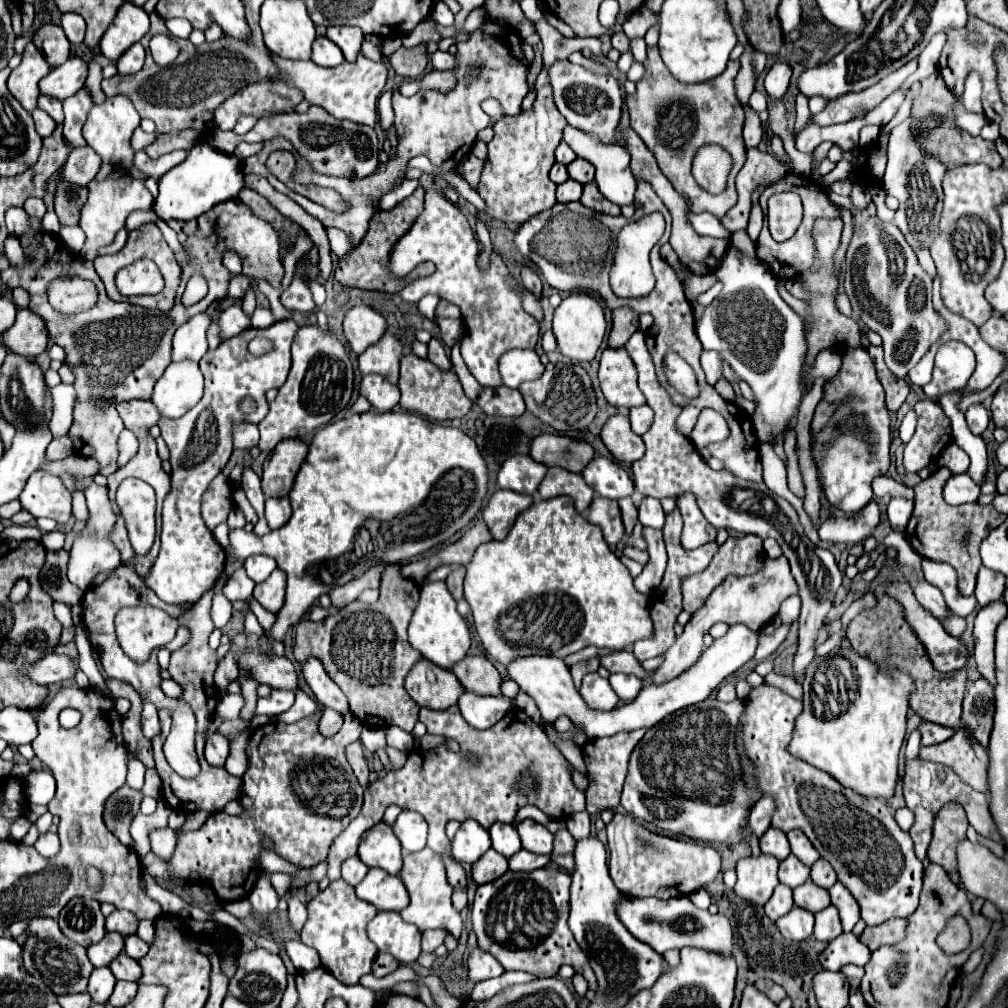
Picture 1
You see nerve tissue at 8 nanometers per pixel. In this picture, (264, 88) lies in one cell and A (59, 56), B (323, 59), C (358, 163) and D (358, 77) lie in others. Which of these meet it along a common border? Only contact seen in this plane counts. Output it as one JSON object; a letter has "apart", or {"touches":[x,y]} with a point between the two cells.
{"A":"apart","B":"apart","C":{"touches":[222,129]},"D":{"touches":[293,87]}}

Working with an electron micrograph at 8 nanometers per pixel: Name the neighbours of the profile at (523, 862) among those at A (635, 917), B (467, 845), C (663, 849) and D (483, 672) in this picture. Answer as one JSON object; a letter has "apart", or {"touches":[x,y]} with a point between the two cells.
{"A":"apart","B":"apart","C":"apart","D":"apart"}

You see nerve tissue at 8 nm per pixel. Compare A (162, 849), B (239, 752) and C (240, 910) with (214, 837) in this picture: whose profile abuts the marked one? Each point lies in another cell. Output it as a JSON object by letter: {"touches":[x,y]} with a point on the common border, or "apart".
{"A":{"touches":[174,849]},"B":{"touches":[247,754]},"C":{"touches":[234,899]}}

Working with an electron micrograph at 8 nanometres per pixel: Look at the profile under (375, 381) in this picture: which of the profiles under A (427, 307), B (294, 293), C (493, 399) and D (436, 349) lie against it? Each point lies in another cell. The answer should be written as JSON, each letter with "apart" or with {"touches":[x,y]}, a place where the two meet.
{"A":"apart","B":"apart","C":"apart","D":"apart"}

